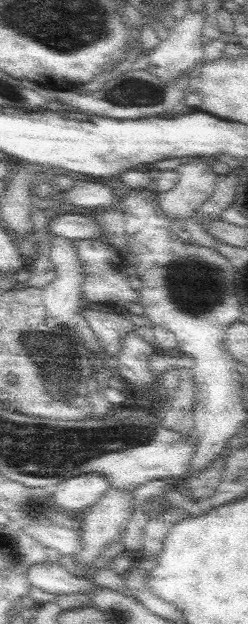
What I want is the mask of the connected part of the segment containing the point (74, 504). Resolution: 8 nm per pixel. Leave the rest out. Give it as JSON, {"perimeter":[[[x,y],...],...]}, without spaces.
{"perimeter":[[[89,472],[62,482],[54,492],[54,499],[69,514],[83,513],[103,499],[108,490],[110,482],[104,474]]]}

